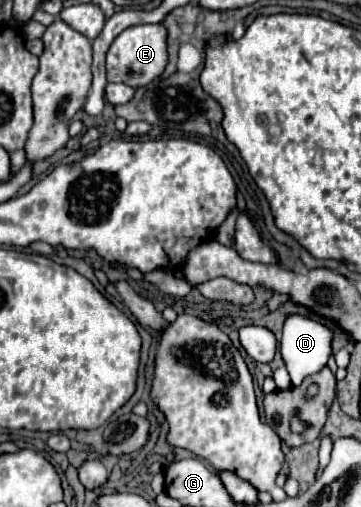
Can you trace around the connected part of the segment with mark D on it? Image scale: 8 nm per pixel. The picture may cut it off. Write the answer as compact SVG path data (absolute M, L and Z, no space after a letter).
M291 315L281 337L281 355L295 387L311 373L321 371L331 357L331 331L315 319Z

